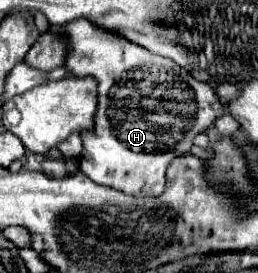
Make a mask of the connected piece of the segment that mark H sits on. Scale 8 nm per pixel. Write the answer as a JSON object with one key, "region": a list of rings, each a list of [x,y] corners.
{"region":[[[85,18],[51,28],[69,36],[71,52],[67,56],[65,68],[77,78],[93,76],[99,82],[95,130],[81,134],[85,150],[79,158],[79,170],[85,172],[91,180],[113,186],[131,196],[159,196],[165,188],[167,166],[175,158],[189,154],[193,138],[203,130],[213,128],[215,120],[227,112],[227,104],[221,102],[213,86],[197,82],[185,68],[175,64],[171,58],[163,58],[145,50],[143,46],[135,46],[135,42],[129,42],[127,38],[121,38],[111,30],[101,30],[101,26],[93,26],[93,22]]]}

